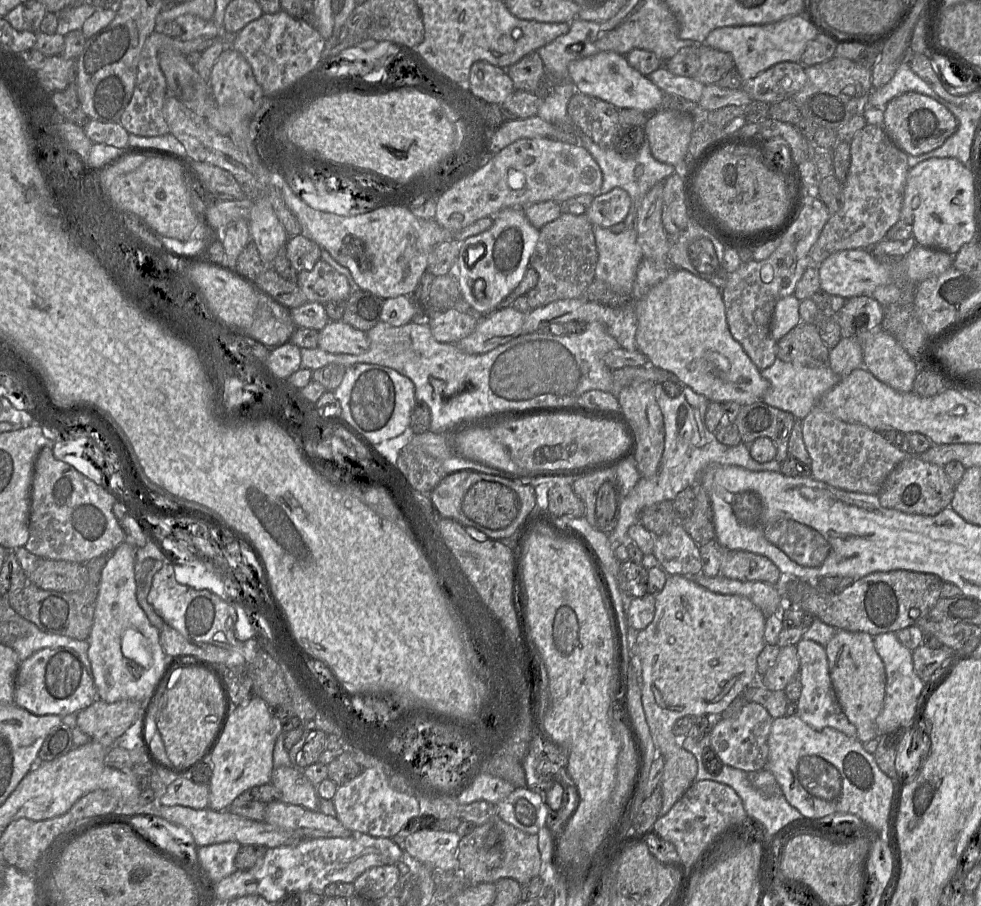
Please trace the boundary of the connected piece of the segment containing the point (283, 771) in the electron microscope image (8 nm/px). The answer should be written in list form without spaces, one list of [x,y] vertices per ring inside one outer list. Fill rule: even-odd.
[[[276,767],[272,772],[270,784],[281,793],[283,803],[300,805],[311,811],[319,811],[320,796],[302,771],[297,767]]]

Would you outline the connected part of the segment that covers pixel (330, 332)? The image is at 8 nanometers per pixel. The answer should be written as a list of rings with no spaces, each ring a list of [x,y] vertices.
[[[330,321],[318,333],[318,347],[331,353],[361,354],[369,348],[366,332],[340,321]]]

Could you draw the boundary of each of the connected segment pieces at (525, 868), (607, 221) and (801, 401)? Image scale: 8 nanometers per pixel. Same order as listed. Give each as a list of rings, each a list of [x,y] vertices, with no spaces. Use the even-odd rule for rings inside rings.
[[[496,814],[461,837],[457,858],[458,872],[469,884],[496,883],[504,878],[525,884],[539,875],[541,865],[537,834],[525,833],[504,822]]]
[[[614,188],[605,194],[593,196],[585,214],[591,225],[609,228],[624,222],[629,206],[630,198],[627,192],[621,188]]]
[[[779,358],[770,367],[762,370],[761,375],[769,382],[769,389],[761,401],[790,413],[796,420],[804,419],[818,406],[820,399],[842,379],[830,366],[806,367]]]

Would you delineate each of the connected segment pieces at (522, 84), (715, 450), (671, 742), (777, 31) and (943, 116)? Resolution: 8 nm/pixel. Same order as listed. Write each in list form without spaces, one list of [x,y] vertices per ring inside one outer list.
[[[537,52],[524,56],[506,69],[515,90],[537,93],[542,87],[545,68]]]
[[[660,383],[655,385],[655,396],[657,404],[661,410],[664,421],[664,451],[658,472],[653,477],[640,477],[634,488],[626,495],[620,505],[619,518],[614,531],[607,534],[610,538],[611,545],[626,545],[626,536],[628,529],[639,522],[642,510],[652,504],[661,501],[672,501],[679,492],[686,488],[691,488],[698,483],[702,471],[709,465],[729,465],[738,466],[750,471],[773,471],[780,472],[781,462],[772,460],[766,463],[759,463],[754,460],[749,452],[749,445],[744,443],[735,446],[727,446],[720,443],[715,433],[711,433],[704,422],[706,409],[708,407],[708,399],[701,394],[696,393],[688,386],[683,386],[681,393],[676,397],[668,396],[662,389]]]
[[[668,575],[664,588],[655,596],[655,616],[645,629],[637,633],[636,645],[642,666],[641,699],[643,709],[650,734],[657,749],[657,754],[664,759],[664,771],[660,781],[662,805],[659,816],[665,815],[684,795],[689,787],[695,782],[698,770],[697,761],[694,755],[685,750],[682,746],[676,744],[675,735],[673,734],[675,722],[685,716],[721,716],[735,699],[740,697],[749,686],[758,681],[757,658],[767,644],[764,639],[766,617],[767,616],[763,614],[758,607],[745,597],[734,594],[718,594],[711,592],[697,584],[694,580],[681,575]]]
[[[796,15],[764,25],[717,28],[709,33],[704,45],[730,54],[734,68],[747,81],[777,63],[800,62],[807,44],[818,34],[822,32],[816,24],[804,15]]]
[[[918,92],[899,95],[884,109],[884,130],[893,143],[908,155],[918,156],[941,147],[958,127],[959,120],[946,106]]]

